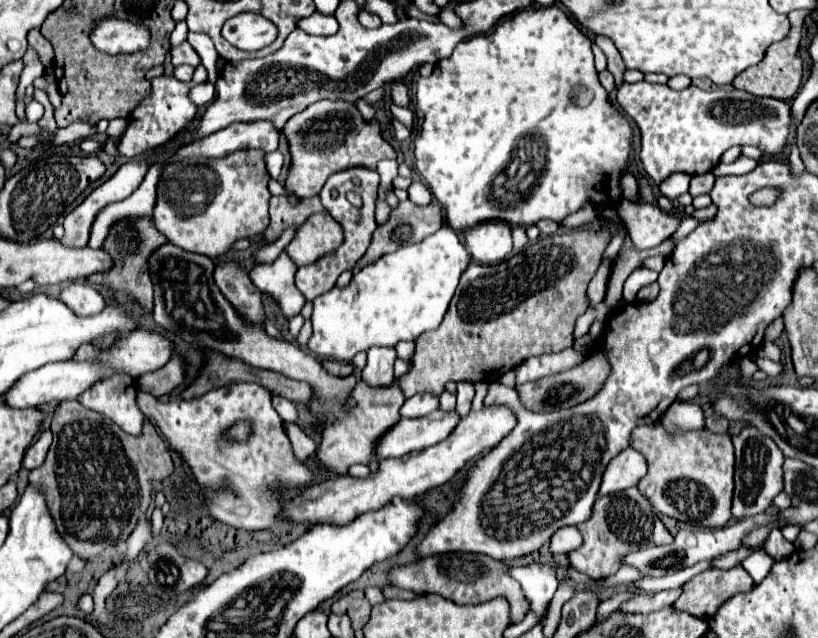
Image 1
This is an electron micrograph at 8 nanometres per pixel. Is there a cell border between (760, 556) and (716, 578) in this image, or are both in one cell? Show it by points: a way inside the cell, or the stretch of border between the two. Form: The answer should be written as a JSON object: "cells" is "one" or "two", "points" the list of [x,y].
{"cells":"two","points":[[740,564],[741,567],[744,567],[745,571],[747,571],[747,573],[751,575],[756,584]]}

